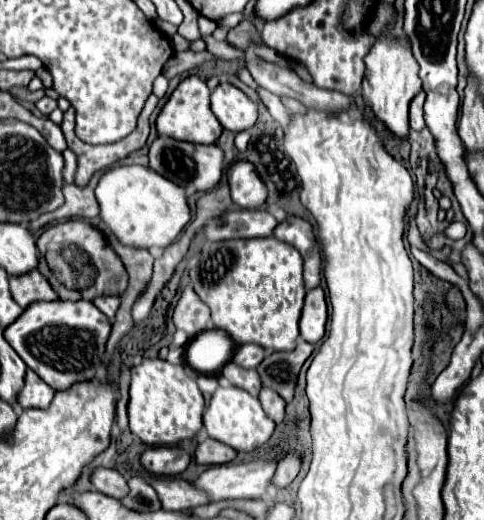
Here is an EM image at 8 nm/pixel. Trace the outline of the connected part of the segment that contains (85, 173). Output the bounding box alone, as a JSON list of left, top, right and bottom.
[60,95,158,187]

